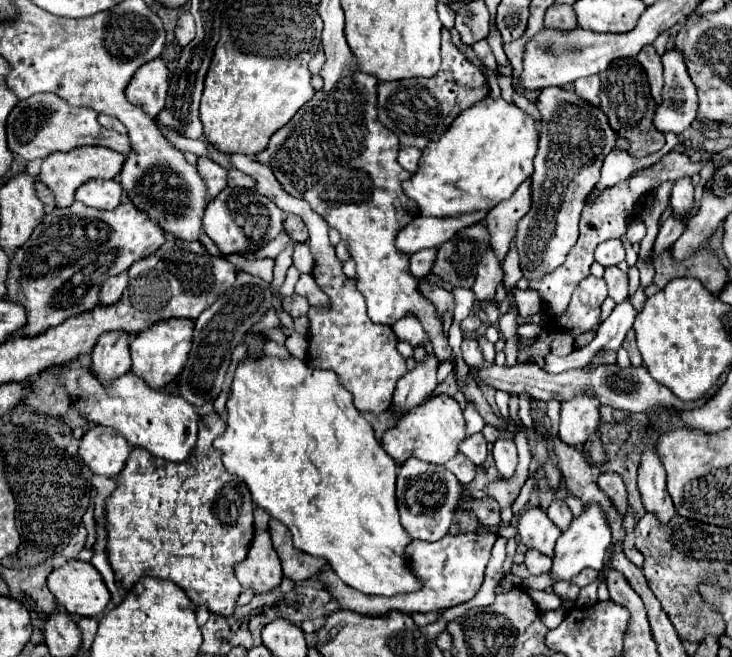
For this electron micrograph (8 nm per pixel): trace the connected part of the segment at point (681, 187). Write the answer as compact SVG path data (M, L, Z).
M682 177L680 181L674 181L672 193L670 193L670 203L672 203L672 211L678 215L688 213L688 209L694 203L694 185L688 177Z

